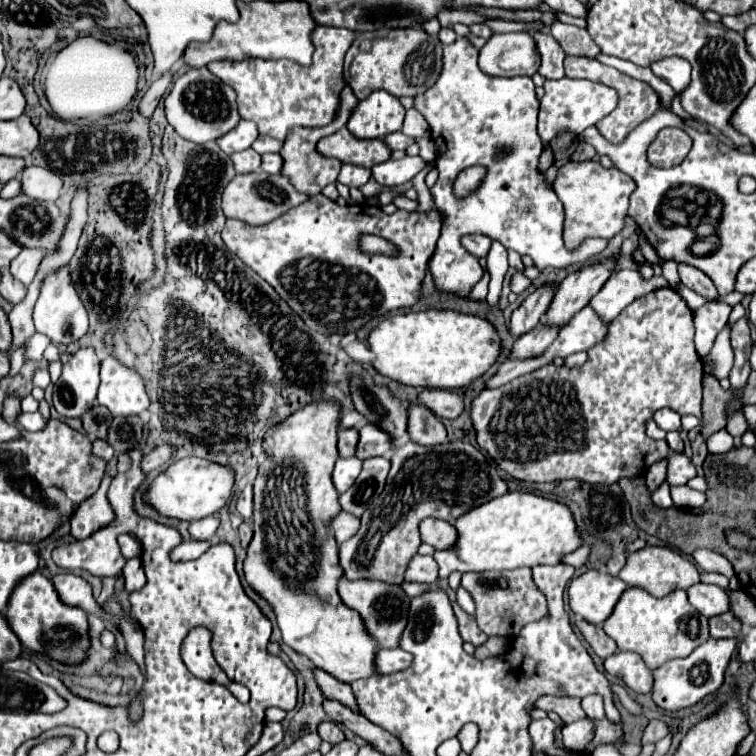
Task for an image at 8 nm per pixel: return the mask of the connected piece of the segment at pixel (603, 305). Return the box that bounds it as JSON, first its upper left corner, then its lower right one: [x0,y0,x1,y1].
[588,269,668,323]

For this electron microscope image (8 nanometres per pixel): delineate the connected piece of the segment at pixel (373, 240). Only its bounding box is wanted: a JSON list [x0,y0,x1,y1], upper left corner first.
[360,235,394,253]

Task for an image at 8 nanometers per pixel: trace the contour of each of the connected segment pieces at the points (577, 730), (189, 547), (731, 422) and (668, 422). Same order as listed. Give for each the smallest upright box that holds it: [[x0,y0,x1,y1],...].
[[562,719,592,753],[172,541,212,561],[725,411,748,438],[654,409,680,431]]

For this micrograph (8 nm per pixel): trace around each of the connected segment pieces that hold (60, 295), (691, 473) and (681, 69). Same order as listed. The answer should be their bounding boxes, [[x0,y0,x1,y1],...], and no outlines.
[[34,267,88,345],[666,453,696,485],[650,57,692,93]]

